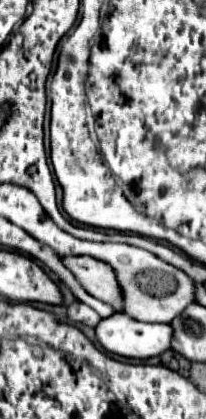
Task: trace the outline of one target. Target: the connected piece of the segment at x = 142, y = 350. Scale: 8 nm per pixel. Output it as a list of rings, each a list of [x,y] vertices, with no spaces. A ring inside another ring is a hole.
[[[116,313],[100,319],[96,325],[96,339],[114,355],[128,359],[150,359],[170,349],[170,325],[166,323],[140,323],[128,315]]]

